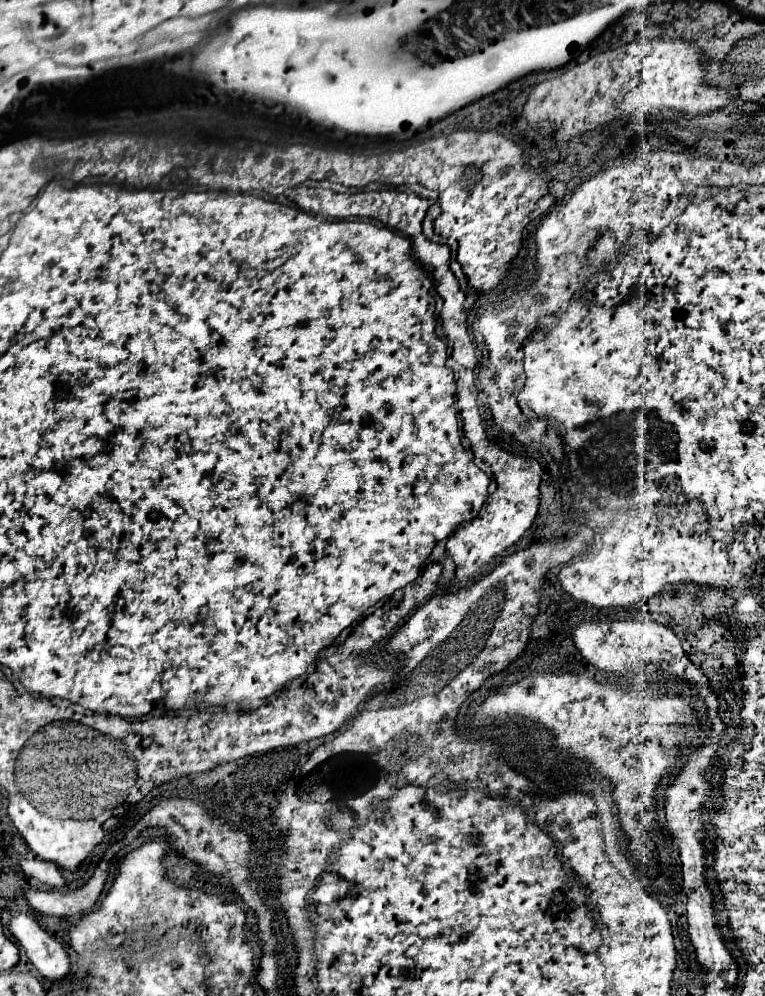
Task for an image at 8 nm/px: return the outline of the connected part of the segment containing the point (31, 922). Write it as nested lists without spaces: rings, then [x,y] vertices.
[[[18,914],[10,920],[10,932],[26,950],[30,962],[48,980],[66,980],[70,974],[70,958],[62,944],[54,942],[30,914]]]

